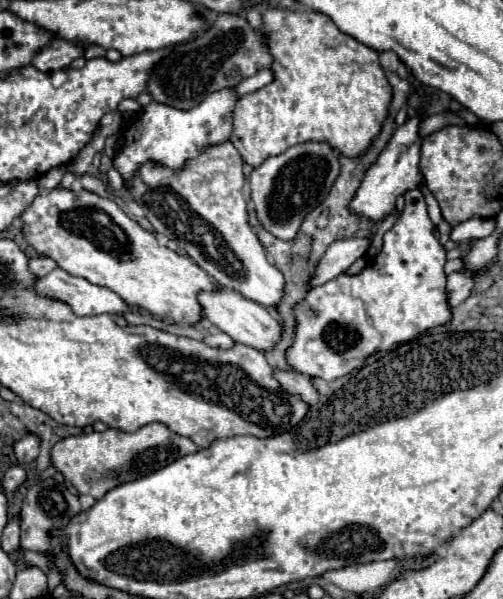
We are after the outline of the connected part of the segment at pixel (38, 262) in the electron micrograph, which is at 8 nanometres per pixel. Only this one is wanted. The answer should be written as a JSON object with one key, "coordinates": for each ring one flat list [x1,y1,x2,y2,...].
{"coordinates":[[34,256,34,258,28,258,28,268,32,274,48,274,48,270,56,268,56,262,46,256]]}

